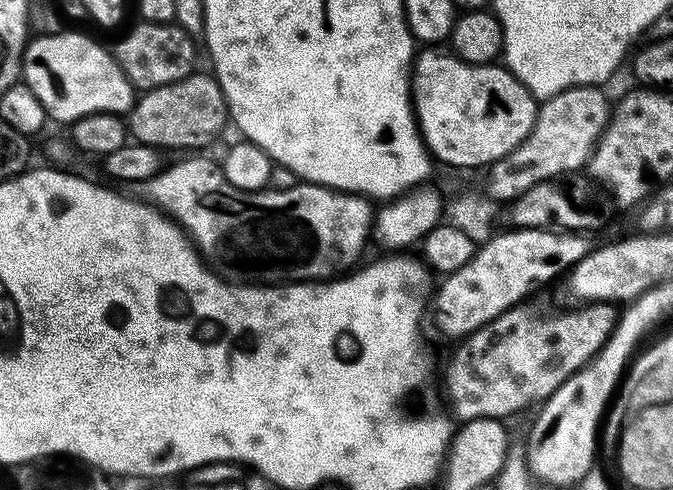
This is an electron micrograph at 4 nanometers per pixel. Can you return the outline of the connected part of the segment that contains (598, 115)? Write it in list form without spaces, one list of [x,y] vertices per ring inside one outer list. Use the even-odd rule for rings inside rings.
[[[583,84],[562,90],[539,105],[534,126],[515,151],[517,193],[530,190],[530,186],[543,180],[579,173],[587,165],[610,119],[610,104],[608,108],[604,91],[595,84]]]

